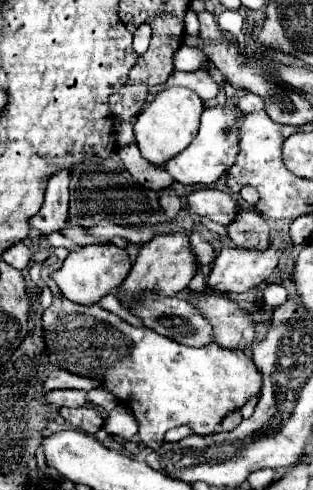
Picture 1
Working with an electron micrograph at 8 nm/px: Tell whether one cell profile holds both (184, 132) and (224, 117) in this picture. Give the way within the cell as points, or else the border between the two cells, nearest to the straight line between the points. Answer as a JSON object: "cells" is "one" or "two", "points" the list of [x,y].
{"cells":"two","points":[[164,167],[166,163],[169,163],[169,160],[184,152],[185,148],[188,148],[189,144],[195,139],[199,131],[200,117],[205,106]]}

